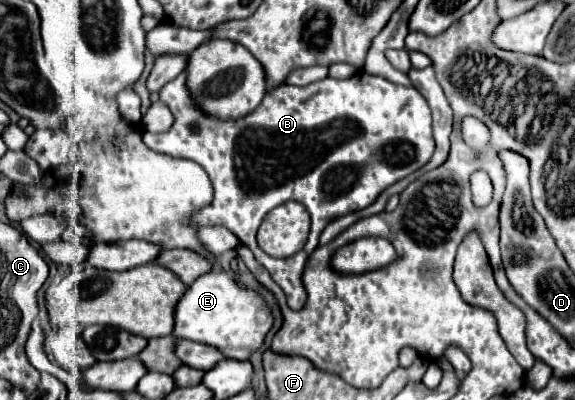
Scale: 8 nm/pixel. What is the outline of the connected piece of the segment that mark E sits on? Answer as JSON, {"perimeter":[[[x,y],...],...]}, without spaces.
{"perimeter":[[[210,270],[196,278],[178,300],[174,310],[172,336],[200,344],[212,344],[226,358],[248,360],[250,354],[262,346],[270,326],[270,310],[256,292],[236,284],[226,272]]]}

